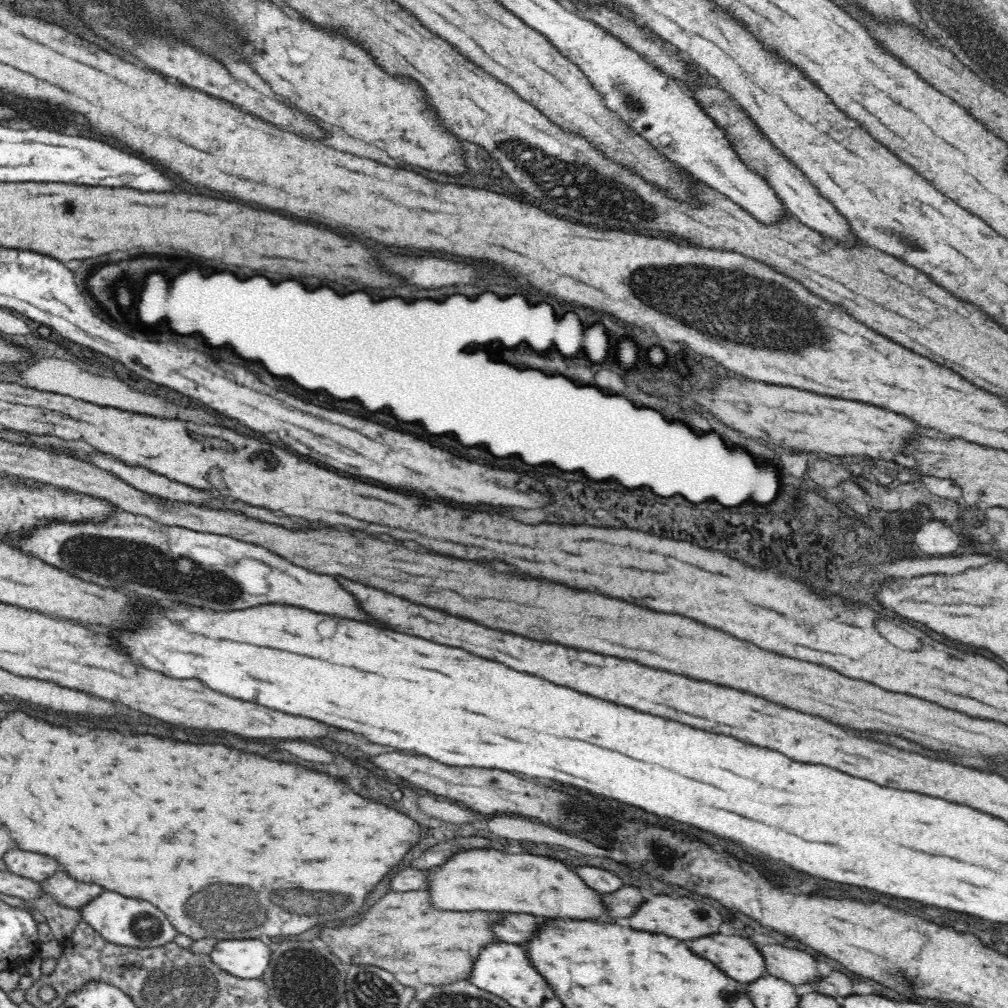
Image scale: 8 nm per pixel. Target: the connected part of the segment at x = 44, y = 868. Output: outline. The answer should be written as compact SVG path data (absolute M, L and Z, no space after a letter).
M22 850L7 852L6 856L2 856L2 862L4 870L37 883L50 878L58 870L58 862L54 862L54 858Z

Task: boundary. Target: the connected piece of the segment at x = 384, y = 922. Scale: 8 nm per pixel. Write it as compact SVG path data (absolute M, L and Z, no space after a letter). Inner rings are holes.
M424 890L418 892L390 892L376 900L356 924L336 928L324 926L320 938L330 950L346 964L374 964L390 970L404 986L418 987L426 984L458 982L470 974L478 950L492 942L490 922L500 914L484 912L448 912L434 909ZM414 970L414 974L410 974Z

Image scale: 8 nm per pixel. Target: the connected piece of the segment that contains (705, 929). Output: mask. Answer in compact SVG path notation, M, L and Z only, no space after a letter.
M654 896L650 900L646 900L632 916L630 916L630 926L636 930L648 930L648 932L656 932L656 934L666 934L678 940L692 940L692 938L700 938L700 936L708 936L718 932L722 924L722 916L718 914L716 908L698 902L698 900L690 900L690 898L670 898L670 896Z

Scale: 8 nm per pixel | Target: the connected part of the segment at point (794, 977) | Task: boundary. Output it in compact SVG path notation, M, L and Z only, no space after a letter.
M756 944L756 946L764 956L766 968L772 976L782 978L794 986L810 984L820 978L816 962L810 954L794 948L784 948L780 944L774 944L774 946Z

